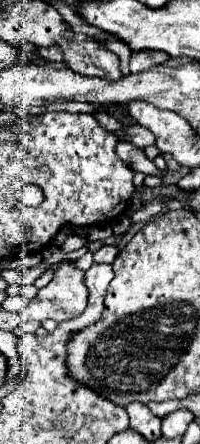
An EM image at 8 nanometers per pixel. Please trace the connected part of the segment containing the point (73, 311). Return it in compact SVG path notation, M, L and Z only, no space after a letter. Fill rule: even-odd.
M64 261L54 271L52 281L28 303L26 317L34 321L54 319L62 323L82 315L86 305L88 293L84 285L84 271L80 271L72 261Z

